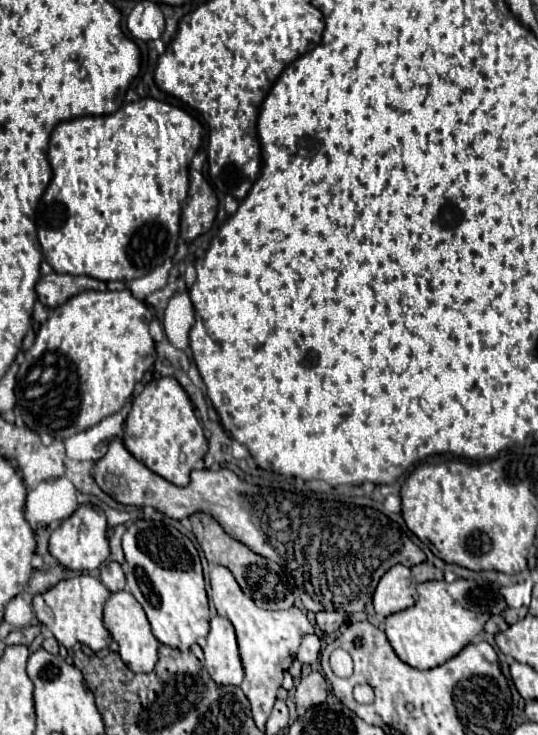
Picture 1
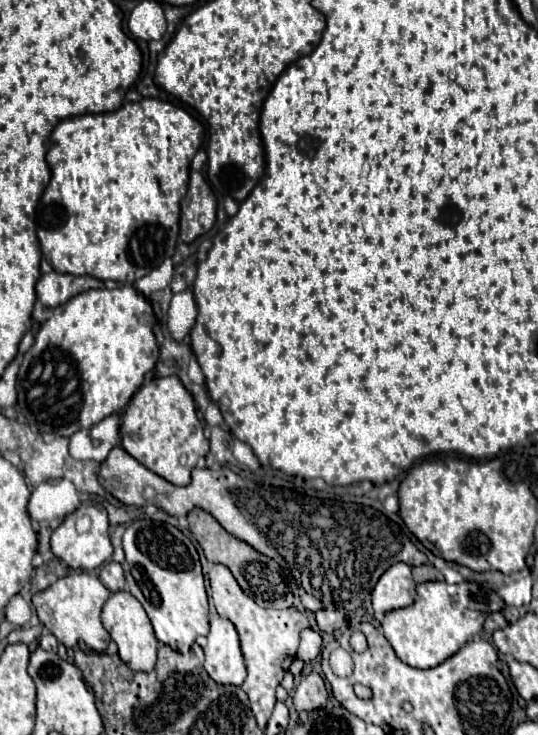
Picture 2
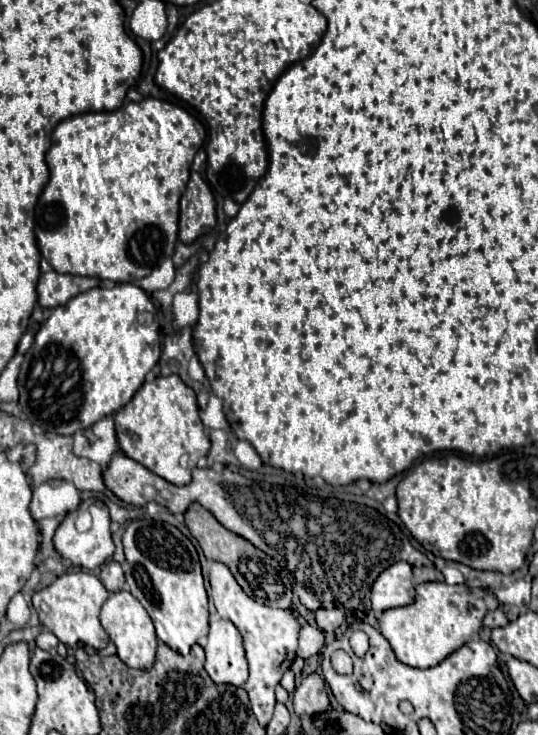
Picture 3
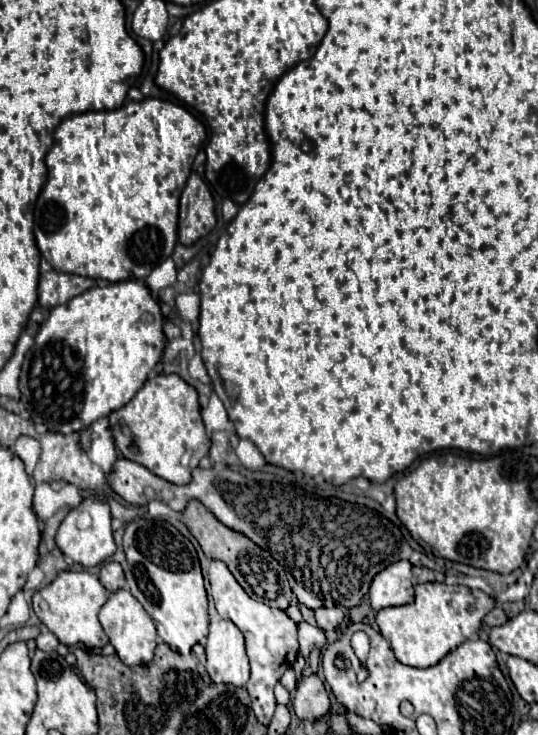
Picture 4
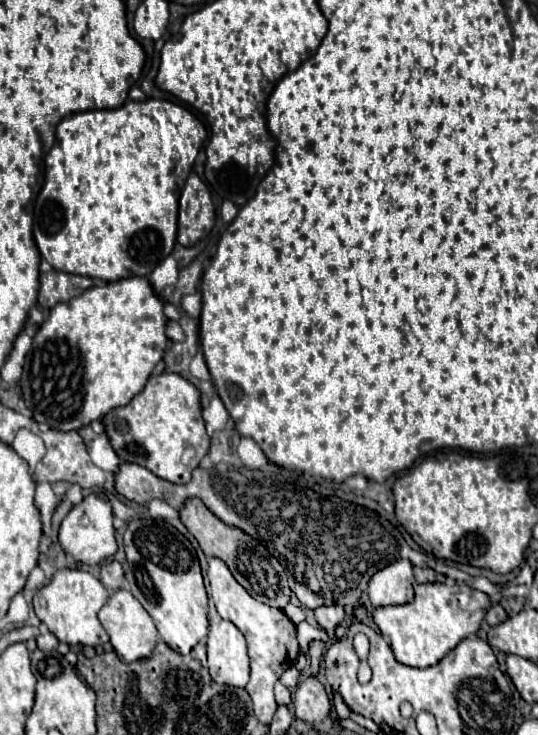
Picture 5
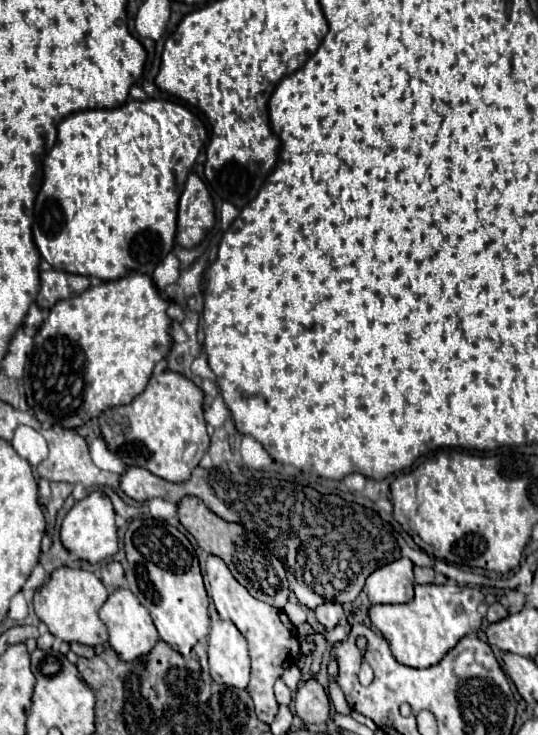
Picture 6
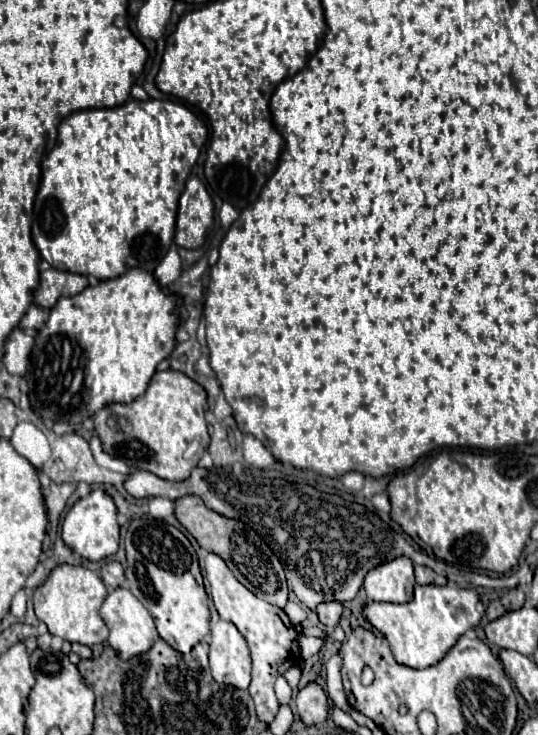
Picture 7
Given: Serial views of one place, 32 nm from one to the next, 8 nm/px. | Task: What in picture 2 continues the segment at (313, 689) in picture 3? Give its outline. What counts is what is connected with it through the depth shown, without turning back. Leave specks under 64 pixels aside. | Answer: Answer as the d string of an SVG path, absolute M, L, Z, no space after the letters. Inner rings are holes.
M310 672L306 678L302 678L302 682L296 686L294 692L294 706L296 710L314 710L314 708L322 708L326 706L328 700L328 690L326 690L326 682L318 672Z

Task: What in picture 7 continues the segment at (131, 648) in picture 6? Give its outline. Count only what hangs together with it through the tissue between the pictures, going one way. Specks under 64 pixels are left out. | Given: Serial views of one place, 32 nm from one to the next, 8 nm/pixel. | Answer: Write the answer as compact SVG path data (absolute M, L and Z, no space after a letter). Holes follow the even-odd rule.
M116 588L108 594L108 598L104 600L102 608L100 608L100 618L104 620L104 624L110 630L108 636L108 644L116 650L116 654L122 660L130 660L132 656L140 656L144 652L148 652L148 648L152 648L152 644L158 638L156 626L152 614L140 604L140 600L136 600L136 596L132 596L130 590L126 588Z

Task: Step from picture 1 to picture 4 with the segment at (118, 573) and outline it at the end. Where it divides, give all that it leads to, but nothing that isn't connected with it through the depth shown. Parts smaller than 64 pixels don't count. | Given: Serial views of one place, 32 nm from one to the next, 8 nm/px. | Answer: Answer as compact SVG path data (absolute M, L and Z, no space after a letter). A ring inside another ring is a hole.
M106 562L100 570L100 582L104 584L104 588L108 592L116 592L120 588L126 586L126 580L124 580L124 572L122 572L122 566L118 562Z

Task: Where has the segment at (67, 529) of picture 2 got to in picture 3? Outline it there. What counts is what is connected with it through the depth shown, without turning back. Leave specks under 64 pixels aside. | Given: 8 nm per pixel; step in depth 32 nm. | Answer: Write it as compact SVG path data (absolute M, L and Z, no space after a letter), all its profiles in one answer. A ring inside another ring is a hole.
M86 500L80 504L78 510L66 514L64 522L58 526L54 538L54 550L64 558L70 560L72 566L80 566L80 568L96 568L100 564L104 564L112 554L114 554L114 544L112 544L112 534L110 534L110 516L108 516L108 508L104 504L98 504L94 500ZM80 514L88 514L90 516L90 526L78 526L78 516Z

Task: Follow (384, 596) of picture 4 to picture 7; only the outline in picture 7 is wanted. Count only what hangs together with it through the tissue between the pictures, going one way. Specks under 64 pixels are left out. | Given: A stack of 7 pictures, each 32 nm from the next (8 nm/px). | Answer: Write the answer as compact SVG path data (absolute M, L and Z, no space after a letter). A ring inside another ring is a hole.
M396 558L370 570L364 590L372 602L410 602L414 588L414 566L410 558Z

